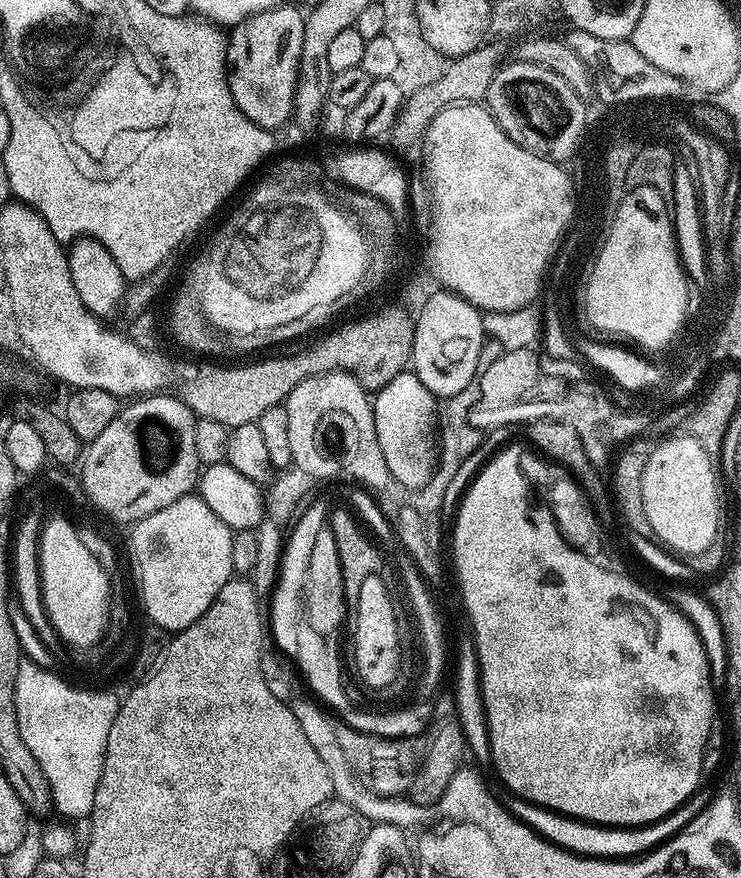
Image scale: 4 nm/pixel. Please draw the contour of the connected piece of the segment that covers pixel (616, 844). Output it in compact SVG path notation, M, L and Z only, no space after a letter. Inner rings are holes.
M707 791L703 792L703 794L698 794L696 800L690 804L690 808L686 808L684 812L680 812L678 816L668 820L666 824L662 824L658 828L650 828L646 832L608 832L608 830L600 830L600 828L586 828L582 824L564 822L564 820L552 818L550 814L536 812L534 808L524 806L524 804L520 804L516 800L507 800L506 807L516 819L523 820L529 828L535 828L545 840L550 840L553 844L558 844L567 851L583 854L589 858L632 858L637 854L647 853L649 850L663 844L665 840L675 836L699 812L704 811L709 799L710 796Z

